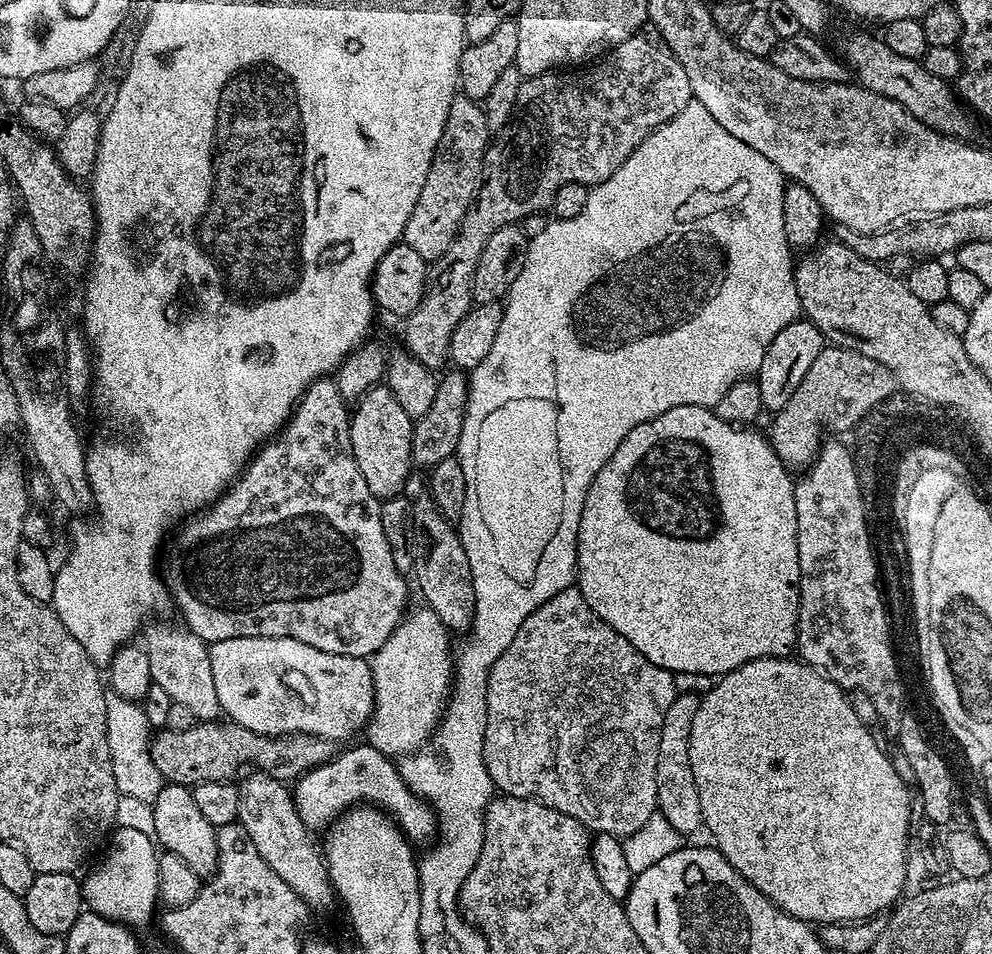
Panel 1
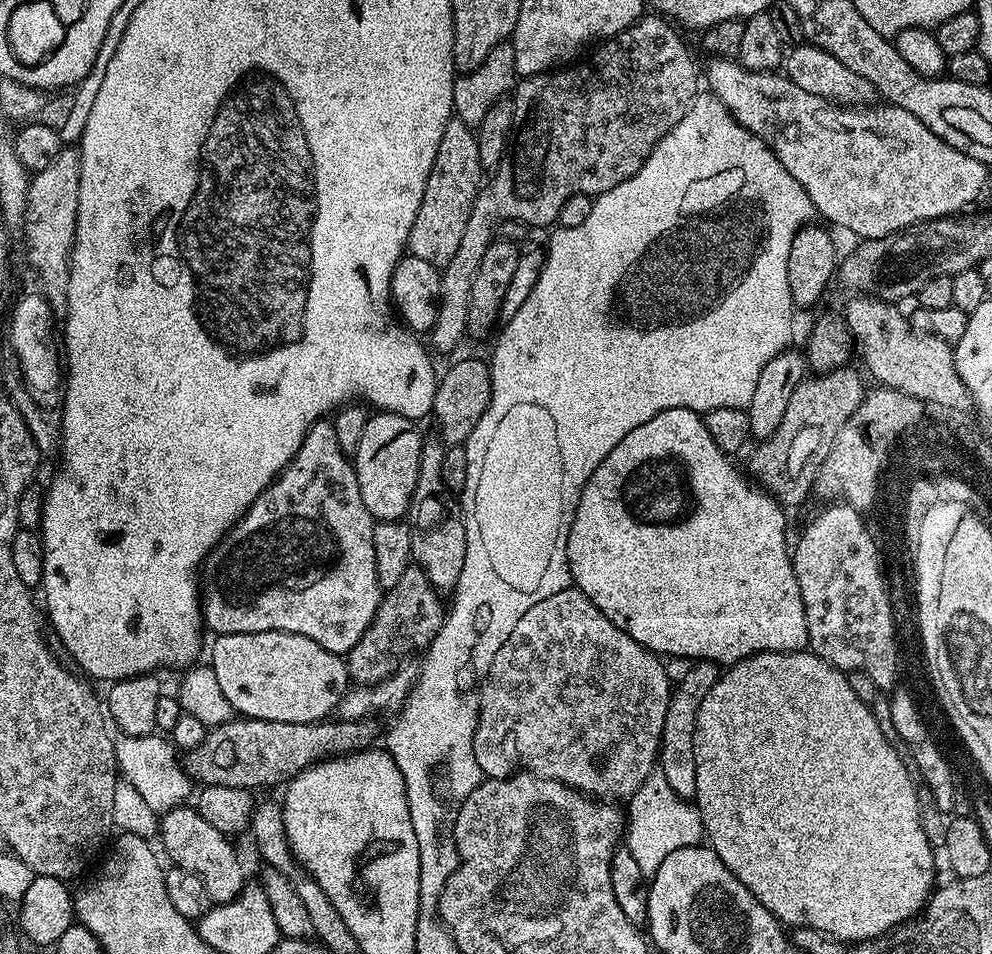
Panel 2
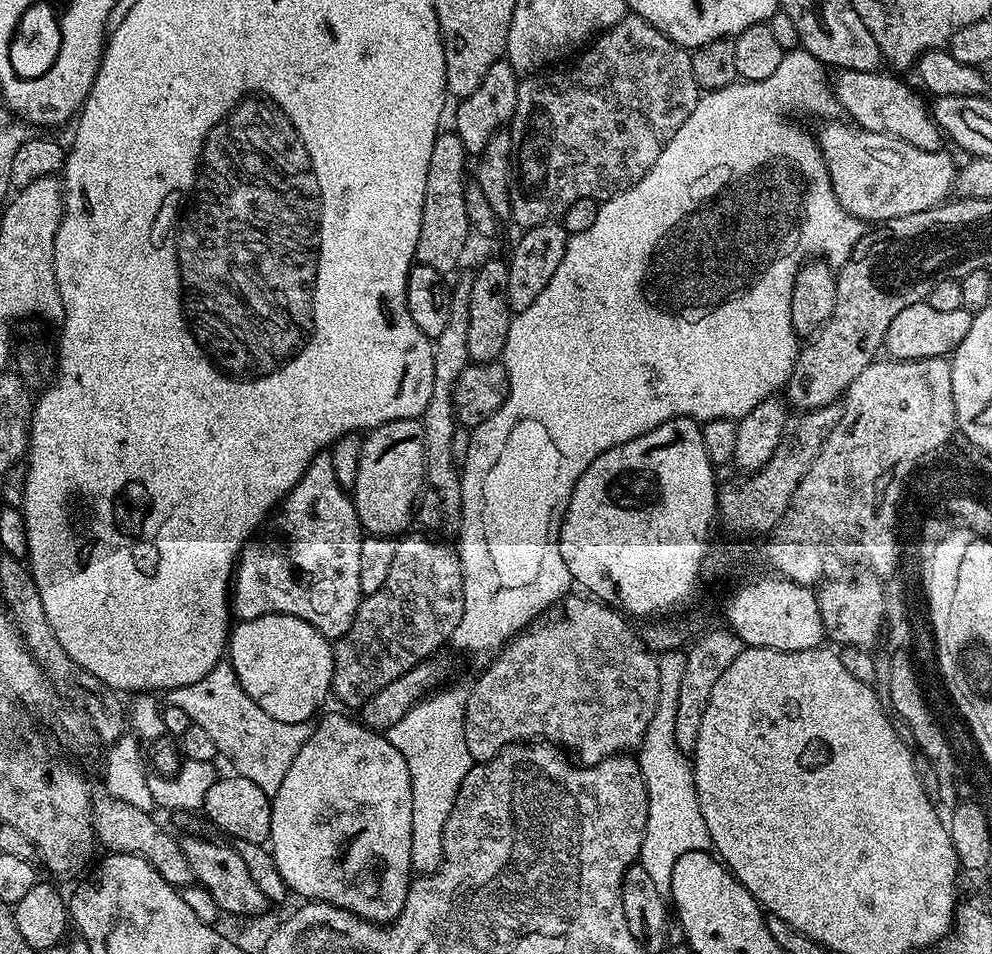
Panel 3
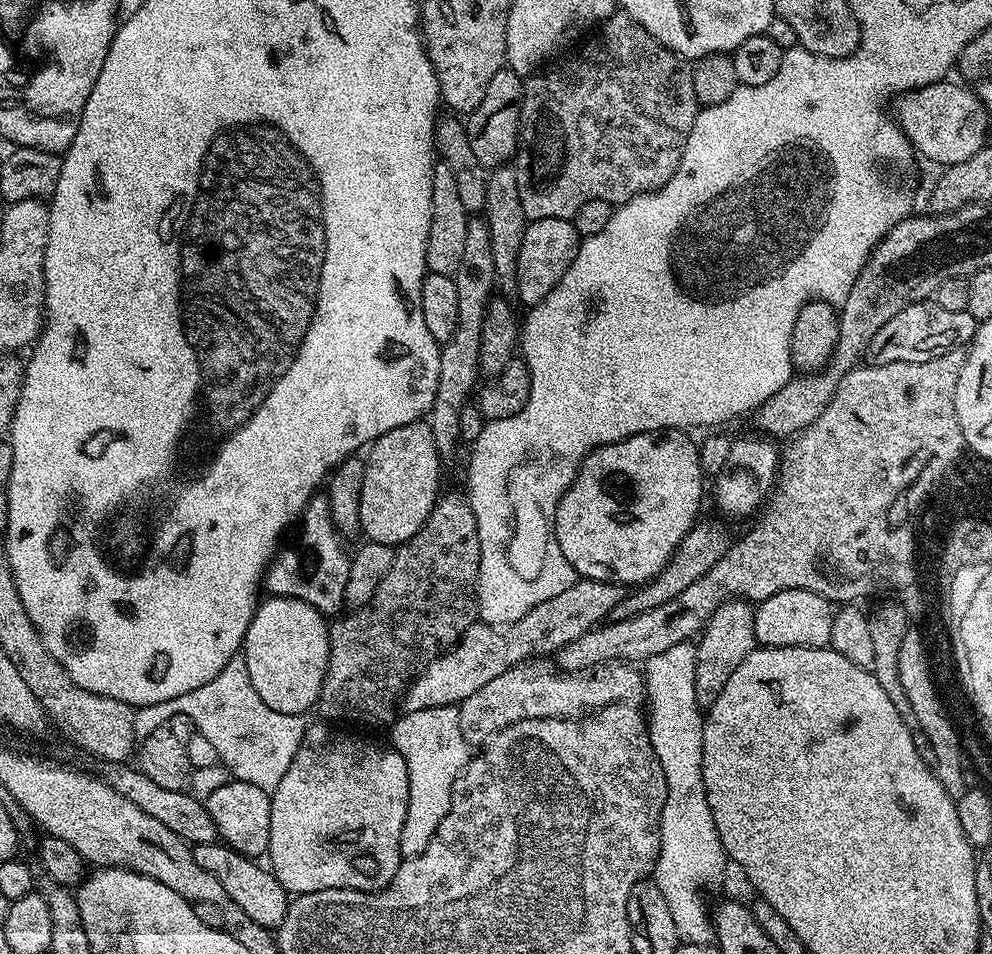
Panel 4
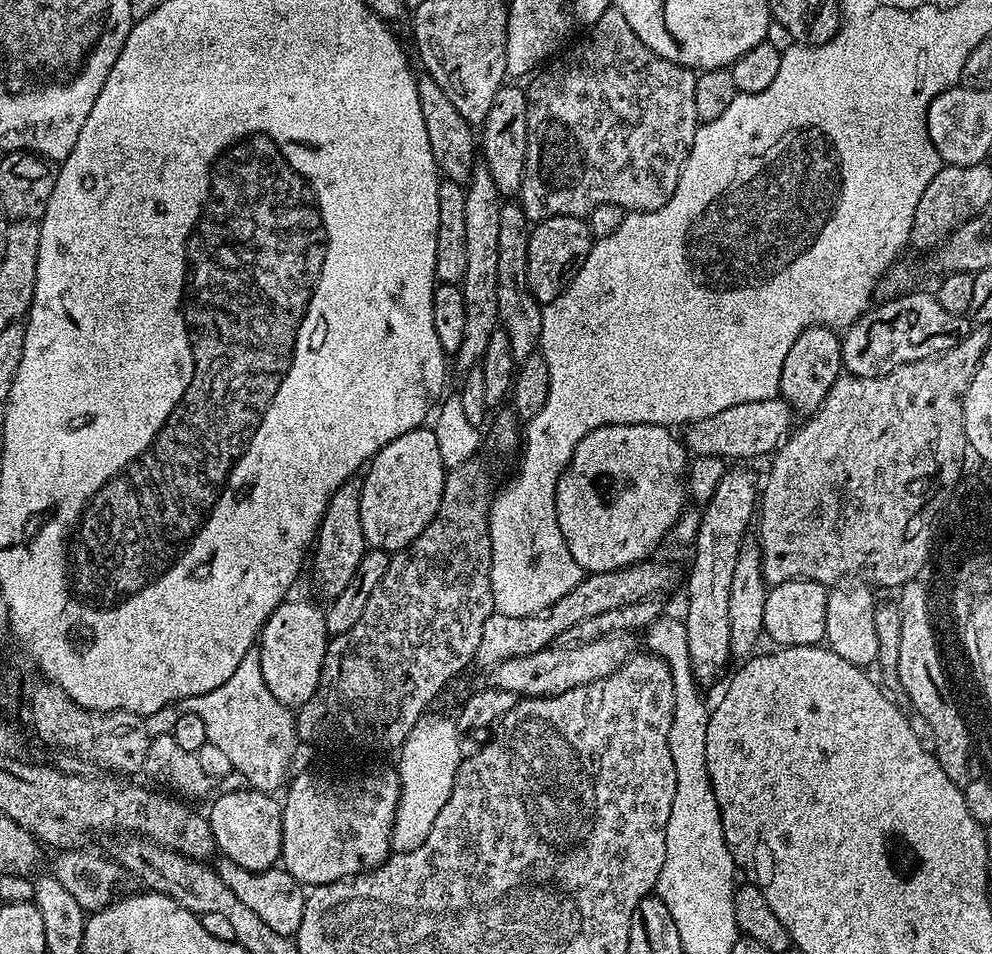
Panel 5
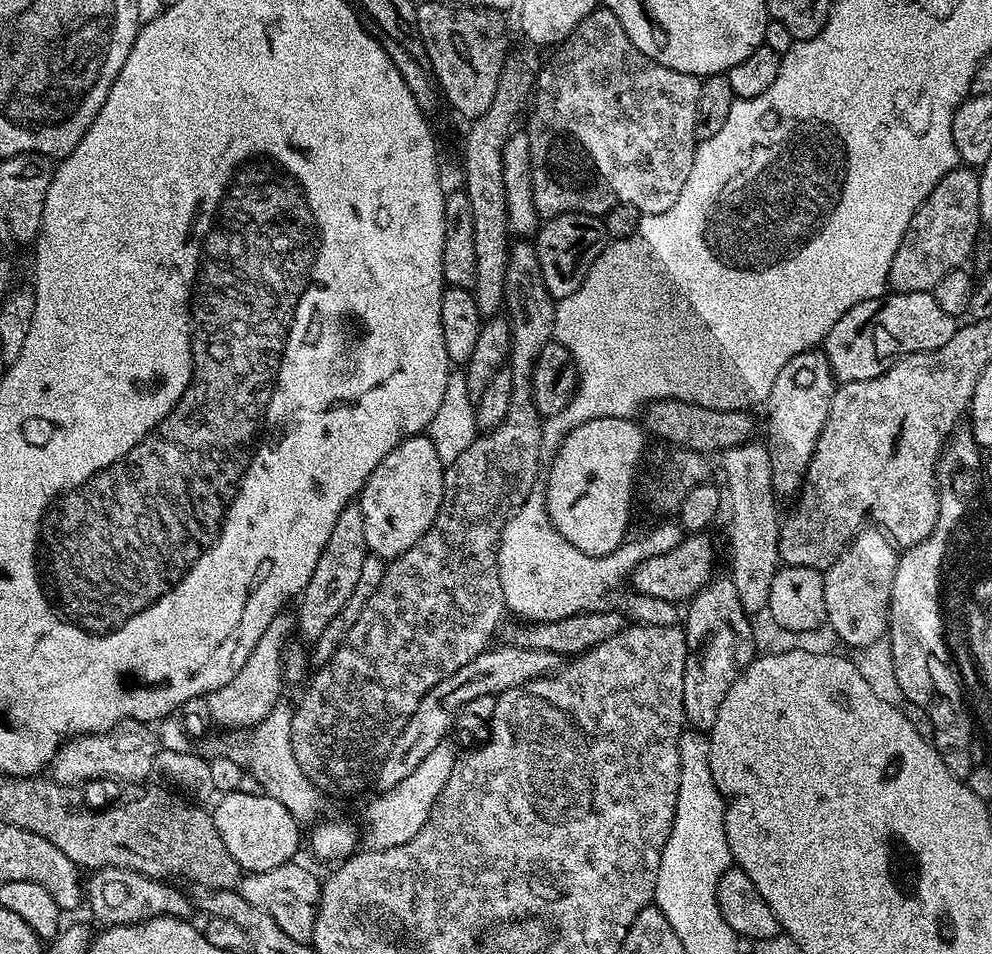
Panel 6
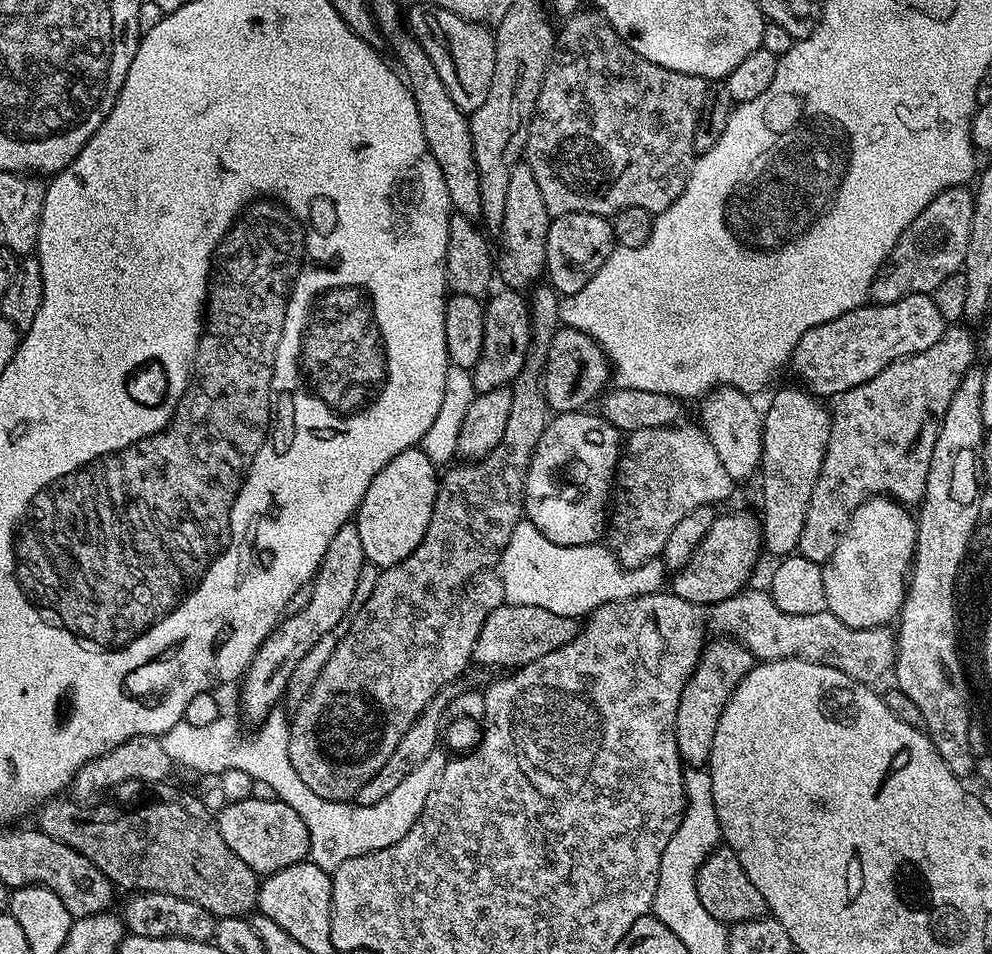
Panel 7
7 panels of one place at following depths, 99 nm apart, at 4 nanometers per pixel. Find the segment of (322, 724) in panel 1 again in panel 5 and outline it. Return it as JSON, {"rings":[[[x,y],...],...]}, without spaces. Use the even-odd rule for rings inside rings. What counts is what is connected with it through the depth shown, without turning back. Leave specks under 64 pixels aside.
{"rings":[[[285,598],[270,614],[258,637],[261,654],[262,676],[270,688],[270,694],[287,706],[305,704],[318,686],[322,666],[326,658],[328,641],[324,608],[308,600]]]}

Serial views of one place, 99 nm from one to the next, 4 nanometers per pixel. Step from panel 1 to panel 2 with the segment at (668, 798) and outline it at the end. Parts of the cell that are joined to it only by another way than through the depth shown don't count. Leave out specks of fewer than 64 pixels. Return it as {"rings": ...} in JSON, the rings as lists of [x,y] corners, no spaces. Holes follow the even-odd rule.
{"rings":[[[696,662],[680,684],[675,685],[672,701],[666,706],[666,722],[662,722],[662,738],[660,739],[660,755],[658,770],[663,773],[666,782],[670,782],[670,790],[678,794],[681,800],[691,801],[696,795],[696,763],[694,762],[694,726],[698,726],[698,709],[706,694],[714,690],[714,682],[722,675],[721,669],[711,662]]]}

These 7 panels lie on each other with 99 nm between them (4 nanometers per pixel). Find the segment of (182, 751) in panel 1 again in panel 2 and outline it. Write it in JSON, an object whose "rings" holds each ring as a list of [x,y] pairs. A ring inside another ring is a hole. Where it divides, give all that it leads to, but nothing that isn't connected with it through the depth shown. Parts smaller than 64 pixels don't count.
{"rings":[[[231,718],[216,727],[209,727],[206,738],[194,750],[183,757],[182,765],[197,785],[217,784],[218,786],[238,786],[249,790],[272,788],[275,784],[287,785],[298,773],[306,770],[320,760],[328,760],[331,756],[345,756],[348,752],[358,752],[375,745],[375,719],[365,718],[354,721],[342,721],[335,718],[318,720],[314,724],[302,722],[274,722],[273,720],[249,720],[247,718]]]}

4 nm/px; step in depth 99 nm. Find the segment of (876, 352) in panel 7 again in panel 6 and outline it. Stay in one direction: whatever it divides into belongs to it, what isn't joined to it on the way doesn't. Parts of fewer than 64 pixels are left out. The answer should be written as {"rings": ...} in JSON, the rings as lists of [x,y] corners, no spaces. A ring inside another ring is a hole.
{"rings":[[[896,292],[878,300],[858,302],[858,306],[846,310],[826,334],[822,350],[840,384],[862,382],[878,378],[903,356],[946,346],[957,327],[957,317],[946,314],[931,292]]]}

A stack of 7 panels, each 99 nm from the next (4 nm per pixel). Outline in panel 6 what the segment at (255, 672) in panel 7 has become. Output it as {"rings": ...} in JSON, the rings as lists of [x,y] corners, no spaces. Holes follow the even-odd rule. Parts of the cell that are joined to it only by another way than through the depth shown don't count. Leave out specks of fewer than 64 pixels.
{"rings":[[[353,502],[338,514],[338,522],[334,522],[334,530],[330,530],[330,538],[326,538],[326,546],[322,550],[322,558],[318,558],[318,566],[314,566],[314,574],[310,574],[310,582],[304,587],[299,597],[298,615],[299,631],[304,631],[305,641],[311,642],[326,630],[326,625],[346,606],[346,598],[350,598],[354,586],[358,582],[358,573],[362,570],[362,562],[370,555],[364,537],[364,519],[359,503]]]}

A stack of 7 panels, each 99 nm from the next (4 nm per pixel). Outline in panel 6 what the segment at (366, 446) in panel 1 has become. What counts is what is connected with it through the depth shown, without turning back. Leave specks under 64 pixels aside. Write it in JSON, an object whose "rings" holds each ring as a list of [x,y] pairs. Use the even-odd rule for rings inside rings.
{"rings":[[[427,434],[410,436],[407,440],[401,440],[397,448],[390,450],[390,454],[386,454],[386,458],[378,462],[378,466],[370,474],[358,497],[364,519],[366,546],[371,555],[380,556],[386,562],[395,560],[396,557],[406,554],[406,550],[410,550],[410,546],[414,546],[414,542],[418,542],[418,538],[422,538],[422,534],[430,530],[444,497],[445,467],[438,458],[438,453],[434,451],[434,442],[430,442]]]}

